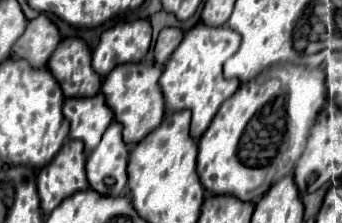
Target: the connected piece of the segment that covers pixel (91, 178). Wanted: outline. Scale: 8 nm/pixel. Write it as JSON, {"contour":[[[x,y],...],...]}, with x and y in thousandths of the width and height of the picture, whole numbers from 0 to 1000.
{"contour":[[[327,547],[304,592],[281,673],[257,700],[251,771],[263,843],[292,879],[351,879],[368,843],[374,655],[357,637],[351,556]]]}

